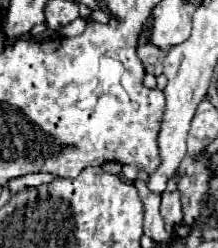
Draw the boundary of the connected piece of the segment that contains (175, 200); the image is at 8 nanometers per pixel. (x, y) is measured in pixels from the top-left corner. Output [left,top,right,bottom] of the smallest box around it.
[161,190,183,230]

